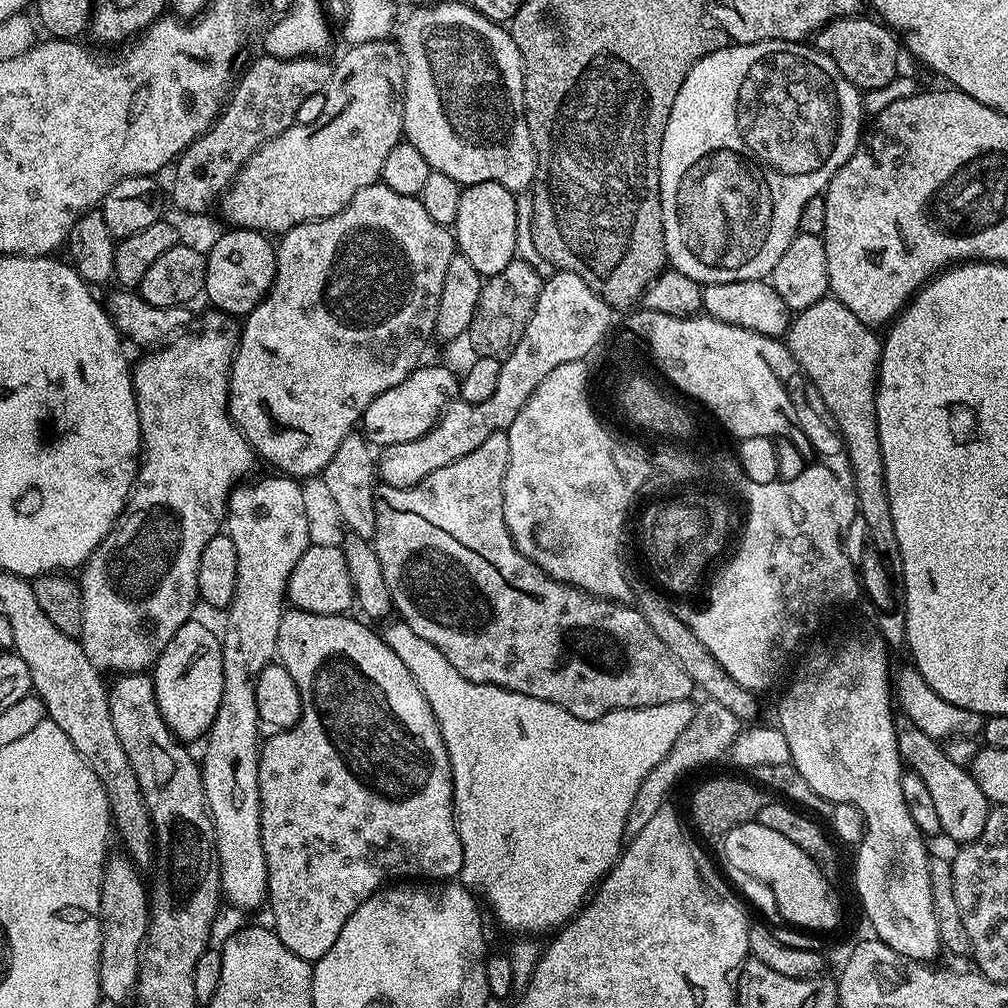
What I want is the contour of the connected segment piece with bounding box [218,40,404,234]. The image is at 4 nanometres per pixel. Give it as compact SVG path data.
M375 40L374 42L366 42L365 44L353 44L351 47L347 49L349 52L345 54L344 57L341 58L340 61L335 61L333 70L332 70L332 81L328 83L328 87L326 91L323 93L322 99L324 99L324 105L320 108L320 113L317 114L316 117L313 118L309 124L303 124L303 122L297 122L292 125L291 128L287 128L285 132L282 134L278 134L274 139L268 140L263 144L263 146L258 149L254 153L253 156L250 157L246 163L242 167L240 167L240 172L237 174L234 179L232 179L232 185L228 187L224 191L223 196L220 197L218 201L218 209L220 208L220 212L225 216L229 221L227 222L233 228L253 228L256 232L262 232L266 234L273 234L272 232L276 232L275 234L283 234L288 230L292 229L295 225L304 224L306 221L312 220L321 220L324 217L332 217L334 214L338 213L339 210L342 210L349 204L350 200L353 198L354 194L358 192L358 190L364 189L368 185L372 185L379 181L379 177L382 170L382 165L386 163L386 158L390 155L390 150L394 150L394 146L398 143L401 143L403 134L404 134L404 110L402 107L402 89L404 86L404 61L400 59L400 49L396 47L395 43L389 42L388 40Z

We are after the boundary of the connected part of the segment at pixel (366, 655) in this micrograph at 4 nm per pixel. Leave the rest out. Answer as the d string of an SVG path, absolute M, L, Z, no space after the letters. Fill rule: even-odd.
M289 607L283 618L278 622L278 642L276 643L276 656L278 663L290 674L290 678L294 678L294 682L298 686L298 694L302 698L302 714L300 720L292 728L276 730L271 733L272 737L268 741L265 739L259 745L260 765L258 766L258 786L260 787L260 837L262 838L262 850L266 858L266 866L268 867L268 895L266 897L267 907L272 907L271 927L274 929L277 938L282 942L282 946L286 946L286 950L290 950L294 954L298 954L298 958L315 962L322 958L322 954L326 954L326 950L330 950L330 946L334 946L334 938L338 938L338 934L342 930L342 926L346 926L346 918L350 918L350 914L354 914L354 910L358 910L358 906L362 906L364 900L369 900L375 892L385 887L395 876L404 876L400 878L419 878L424 882L448 882L453 878L459 877L462 870L462 862L464 861L464 851L462 850L462 842L460 835L456 829L456 811L454 810L454 802L452 801L452 767L450 766L450 758L446 750L446 742L442 738L442 730L438 726L438 722L434 718L434 710L430 710L430 702L422 694L422 690L418 686L418 682L414 682L414 678L410 674L410 670L406 670L406 666L402 662L402 658L398 658L398 654L394 654L394 650L390 650L390 646L385 642L383 635L379 631L374 632L363 624L365 621L351 620L351 615L341 614L338 616L327 616L326 614L314 614L313 612L304 612L301 608Z

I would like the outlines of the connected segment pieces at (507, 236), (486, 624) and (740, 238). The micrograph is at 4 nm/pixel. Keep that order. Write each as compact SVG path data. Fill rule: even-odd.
M478 182L467 185L461 191L458 202L458 218L454 225L454 239L459 255L470 258L474 270L487 278L506 270L506 266L516 255L516 196L513 189L498 182Z
M507 431L495 432L478 446L478 450L470 450L466 458L454 461L450 466L442 466L442 470L434 470L422 482L418 482L413 488L395 488L383 482L377 483L374 494L374 510L376 511L376 534L374 537L374 547L382 574L386 578L386 586L392 595L392 607L398 613L399 619L418 638L426 638L470 682L479 684L493 684L499 688L509 688L511 692L526 694L530 698L542 698L551 704L562 706L574 718L583 720L600 720L606 713L613 712L619 708L641 708L642 706L658 706L666 702L678 702L689 699L694 692L694 685L691 678L678 666L674 654L662 646L662 641L658 639L658 634L650 630L650 622L642 618L639 608L628 602L617 602L614 600L601 600L599 596L591 596L588 592L583 592L580 588L573 588L570 584L562 584L548 576L536 563L531 555L525 554L516 547L512 541L510 530L506 526L504 517L504 475L508 469L508 459L510 458L510 446L508 445Z
M763 40L753 44L732 42L702 57L688 71L682 82L682 90L678 90L678 98L674 98L674 106L670 110L670 118L666 122L660 147L660 205L668 264L701 286L771 277L774 266L778 266L778 258L786 254L786 246L790 246L792 239L800 232L802 206L806 206L810 198L821 195L827 189L835 172L860 146L862 139L860 123L864 120L864 104L860 101L860 96L861 89L855 88L849 82L846 74L842 74L842 70L834 66L834 62L825 52L808 42L794 40Z

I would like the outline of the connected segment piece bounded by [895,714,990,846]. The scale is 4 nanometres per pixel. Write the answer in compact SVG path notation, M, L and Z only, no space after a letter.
M903 714L895 717L896 745L900 751L901 761L908 764L913 773L926 782L926 790L930 790L930 798L934 798L934 806L938 813L941 833L953 840L953 845L973 844L986 830L986 818L990 811L990 802L986 794L982 794L982 786L972 777L967 767L960 767L947 757L941 741L930 738L914 726L913 719Z

